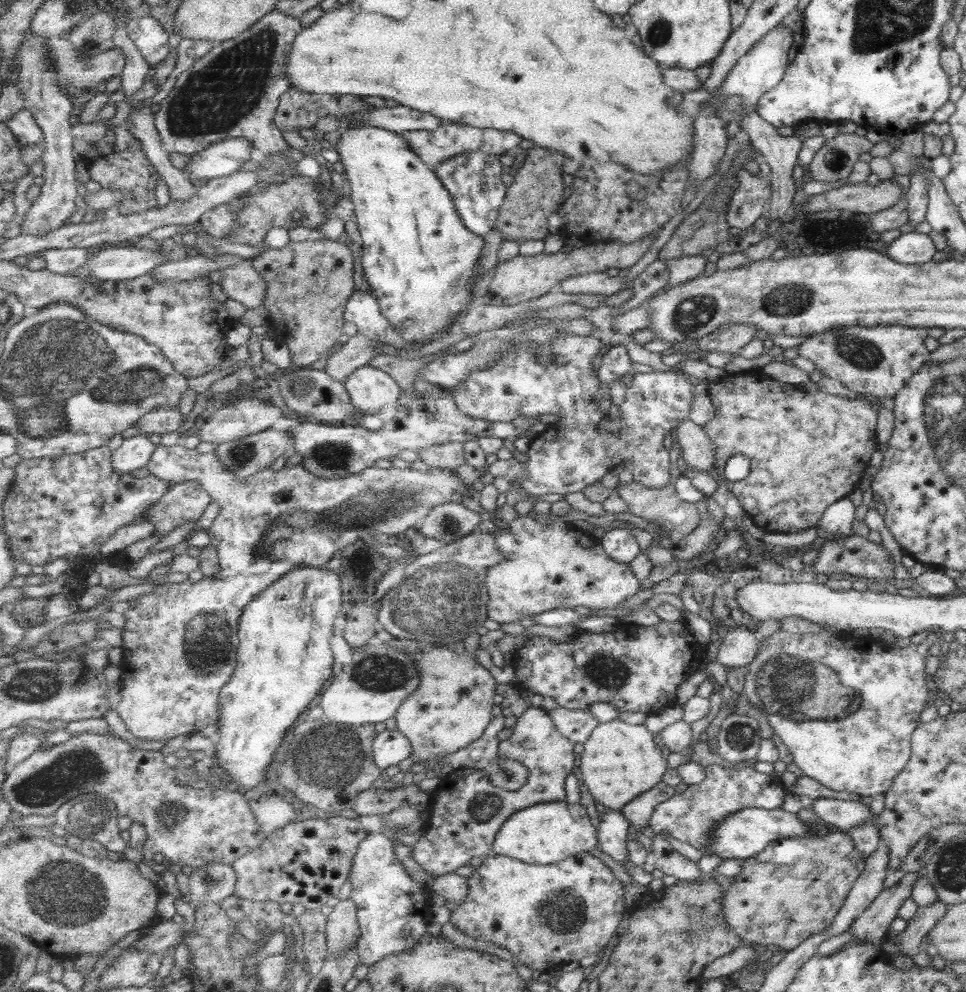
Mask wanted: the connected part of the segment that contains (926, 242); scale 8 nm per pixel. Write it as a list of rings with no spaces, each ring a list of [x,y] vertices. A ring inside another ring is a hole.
[[[915,231],[900,234],[882,250],[898,264],[923,264],[931,260],[936,251],[928,235]]]

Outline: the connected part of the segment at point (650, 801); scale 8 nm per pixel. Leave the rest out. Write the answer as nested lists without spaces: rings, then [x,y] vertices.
[[[663,782],[651,788],[651,791],[631,800],[621,812],[635,828],[645,827],[652,820],[655,808],[677,795],[679,793],[675,791],[675,787]]]

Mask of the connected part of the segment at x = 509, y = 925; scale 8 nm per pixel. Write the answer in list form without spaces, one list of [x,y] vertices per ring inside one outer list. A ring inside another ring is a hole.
[[[579,852],[578,855],[571,855],[568,859],[562,860],[557,864],[529,864],[527,861],[522,861],[510,856],[503,856],[496,854],[489,855],[484,858],[481,866],[475,869],[475,872],[469,876],[469,885],[471,886],[470,898],[465,904],[457,906],[452,910],[449,921],[456,928],[459,928],[465,934],[469,934],[472,938],[481,941],[494,943],[496,946],[509,950],[513,957],[519,962],[523,962],[528,968],[532,970],[539,970],[540,972],[549,972],[559,970],[563,965],[571,962],[571,960],[581,960],[585,956],[597,954],[599,950],[603,950],[609,944],[611,938],[615,936],[615,930],[621,920],[625,911],[625,885],[621,880],[617,880],[617,876],[613,874],[613,870],[606,866],[599,858],[589,854],[589,852]]]

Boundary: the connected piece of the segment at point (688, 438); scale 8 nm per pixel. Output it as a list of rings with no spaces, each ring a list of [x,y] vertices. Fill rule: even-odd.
[[[685,418],[675,429],[674,435],[680,443],[681,454],[686,464],[705,473],[708,473],[709,468],[713,468],[715,450],[701,426]]]

